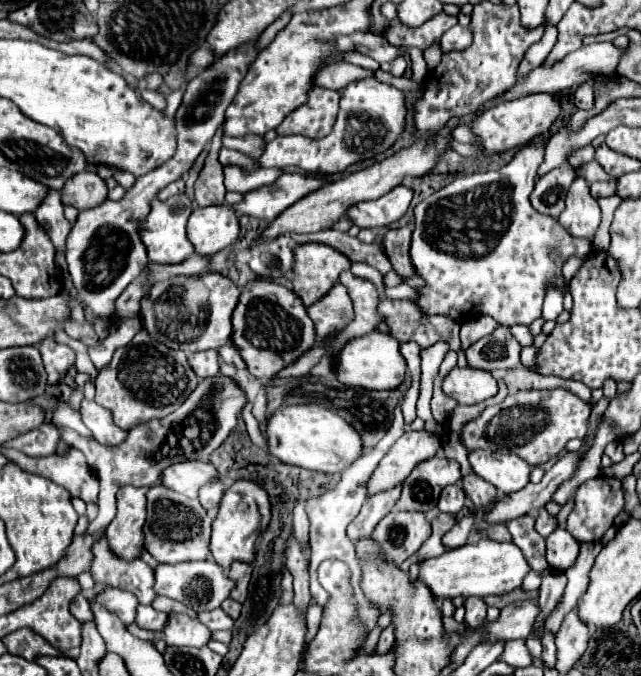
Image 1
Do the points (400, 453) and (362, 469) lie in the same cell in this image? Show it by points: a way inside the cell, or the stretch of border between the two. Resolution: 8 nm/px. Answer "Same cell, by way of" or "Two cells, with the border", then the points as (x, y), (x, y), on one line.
Two cells, with the border (366, 489), (367, 480), (378, 466), (378, 463), (392, 448), (392, 445), (399, 438), (402, 438), (402, 435), (405, 435)

